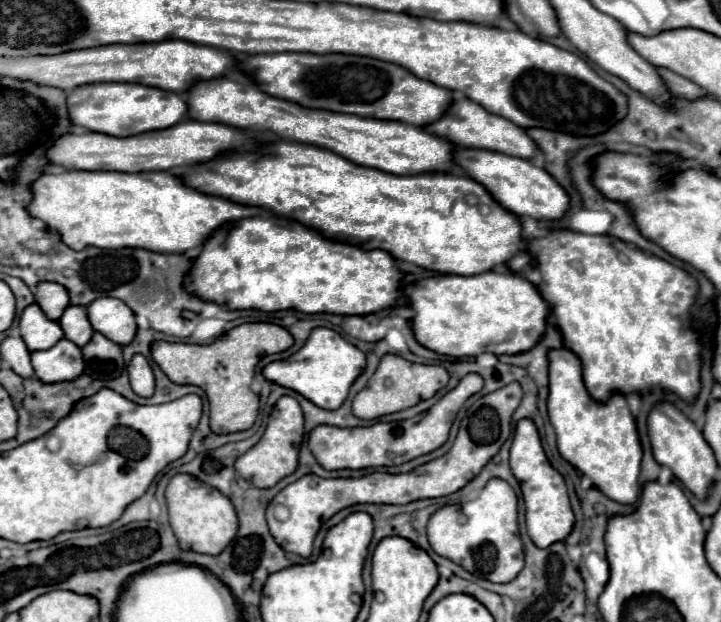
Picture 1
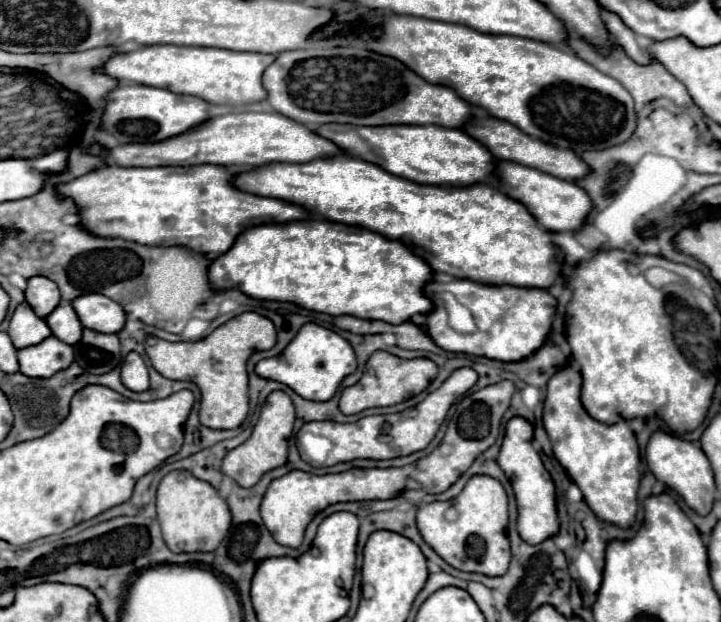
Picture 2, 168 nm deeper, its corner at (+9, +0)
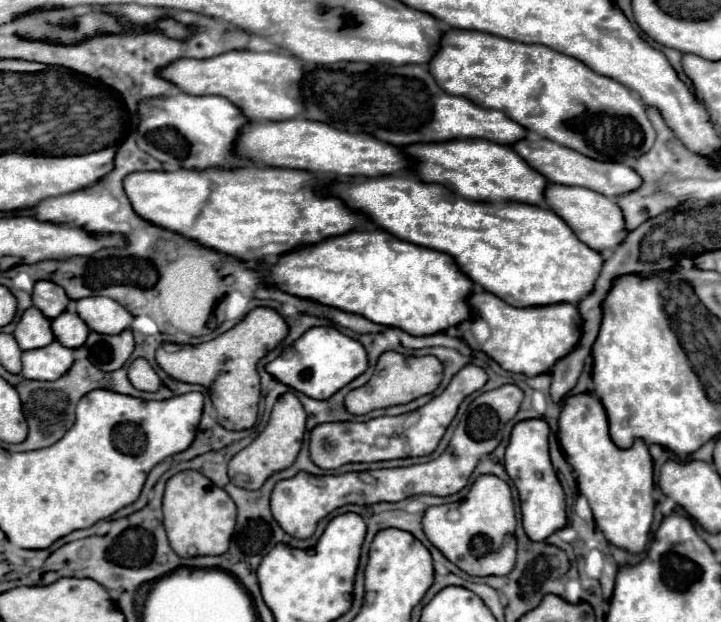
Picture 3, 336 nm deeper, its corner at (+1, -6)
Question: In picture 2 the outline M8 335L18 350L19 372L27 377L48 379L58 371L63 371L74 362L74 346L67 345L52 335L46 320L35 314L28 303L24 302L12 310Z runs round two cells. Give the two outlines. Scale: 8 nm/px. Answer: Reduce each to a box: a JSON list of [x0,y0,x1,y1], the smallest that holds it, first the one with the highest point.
[[8,302,52,350],[18,334,74,379]]

